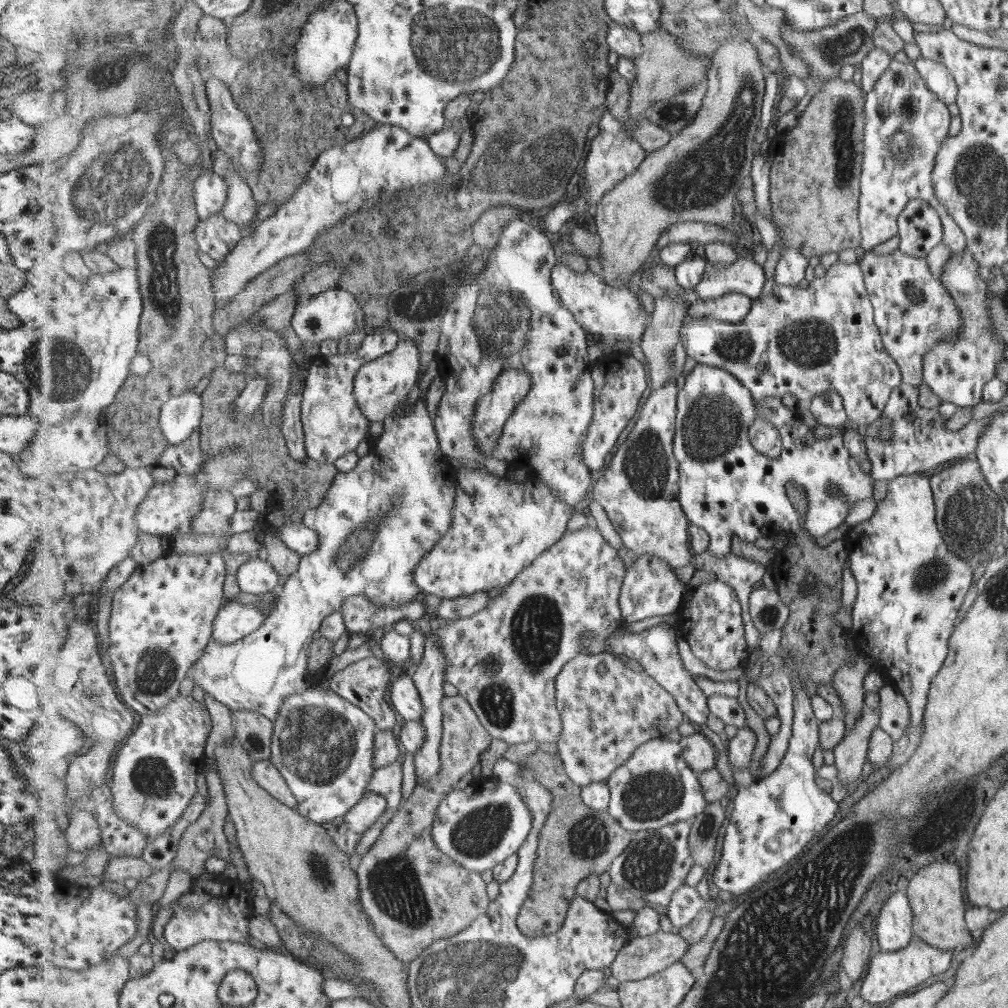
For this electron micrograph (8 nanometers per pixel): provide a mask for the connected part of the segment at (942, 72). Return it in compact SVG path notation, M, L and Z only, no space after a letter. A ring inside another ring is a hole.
M920 56L913 62L913 66L917 68L925 84L933 90L933 94L939 100L944 101L944 104L955 102L957 86L949 70L943 64Z

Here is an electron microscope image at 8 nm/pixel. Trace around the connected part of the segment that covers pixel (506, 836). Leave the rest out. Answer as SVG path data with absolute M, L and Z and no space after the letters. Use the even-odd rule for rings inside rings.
M494 776L488 779L478 778L473 780L464 789L453 790L446 799L441 801L437 811L436 822L433 823L433 840L447 856L457 860L457 864L465 866L475 873L493 870L497 865L517 853L521 845L529 838L533 830L533 810L529 804L525 804L525 798L521 796L519 788L496 779Z

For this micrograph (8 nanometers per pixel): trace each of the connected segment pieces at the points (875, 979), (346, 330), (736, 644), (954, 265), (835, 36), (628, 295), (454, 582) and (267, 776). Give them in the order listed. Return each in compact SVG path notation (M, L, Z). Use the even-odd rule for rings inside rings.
M912 937L908 946L903 947L900 951L881 950L880 953L872 956L860 988L860 996L869 1004L883 1004L891 998L901 997L901 994L905 994L909 990L919 990L920 988L917 986L921 982L945 972L949 962L951 962L949 950L933 948L932 945L925 944L923 940Z
M327 290L323 294L313 296L311 300L308 298L301 300L295 309L291 324L300 340L309 340L309 342L321 344L323 340L328 338L337 340L363 328L365 326L365 314L361 310L361 306L357 304L353 294L345 290Z
M717 579L707 583L692 583L676 615L680 624L678 630L684 633L684 637L690 645L692 653L709 669L727 672L727 670L737 670L737 668L746 667L753 654L753 650L748 646L742 603L736 594L736 590L731 586Z
M967 249L963 253L951 253L945 262L939 280L959 307L961 332L953 342L937 342L923 360L923 382L929 391L941 403L951 402L956 407L973 406L981 401L984 384L996 378L997 363L1005 359L1003 350L1007 346L1003 338L995 334L995 326L991 326L987 314L986 281L978 275L977 266Z
M865 11L846 17L839 24L811 32L799 32L797 28L793 28L790 25L782 27L781 34L783 40L786 44L795 47L797 56L804 63L808 64L808 78L805 81L807 94L799 100L793 109L778 118L775 127L776 133L789 132L793 129L813 95L821 91L825 81L829 81L835 75L840 75L841 69L845 65L863 62L865 56L873 50L873 34L875 34L877 26L879 26L879 19Z
M564 262L553 268L553 284L560 292L561 300L568 305L569 310L576 316L577 322L586 330L598 335L612 334L619 341L633 340L638 344L643 340L647 330L649 311L643 307L639 293L629 289L629 286L608 285L601 275L589 270L574 272Z
M459 469L455 485L457 508L453 511L453 526L449 527L445 538L421 559L416 570L416 584L422 593L441 599L457 599L487 593L493 588L507 588L539 555L561 540L575 512L575 508L553 492L551 485L535 477L517 483L490 474L486 469Z
M270 759L255 760L253 762L253 777L261 787L269 791L274 797L294 810L299 807L297 797L292 793L286 778Z

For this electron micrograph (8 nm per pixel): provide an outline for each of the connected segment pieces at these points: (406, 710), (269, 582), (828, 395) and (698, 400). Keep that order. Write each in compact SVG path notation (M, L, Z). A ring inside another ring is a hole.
M399 677L390 686L390 700L394 709L405 721L420 720L425 715L421 692L414 683L414 678Z
M263 555L256 559L244 559L237 570L237 581L243 593L261 595L280 587L279 574L273 564L269 564Z
M836 391L825 392L810 404L810 409L819 424L829 428L847 427L850 425L844 400Z
M698 363L694 369L686 376L684 382L684 388L678 392L678 412L676 418L676 435L673 442L673 448L675 448L675 453L677 460L680 461L680 501L681 506L685 511L685 514L688 516L691 525L701 526L703 530L709 532L711 538L710 548L708 549L712 553L715 553L717 557L725 557L725 555L733 554L733 536L738 536L746 541L754 541L757 538L761 538L763 534L772 536L777 535L781 530L793 533L801 530L801 528L807 528L807 531L811 536L825 536L829 534L831 530L839 528L841 524L845 524L847 516L849 516L849 510L857 500L863 500L863 498L870 498L873 496L873 478L869 474L865 474L863 469L867 466L859 462L853 455L850 453L850 450L845 446L844 435L837 432L831 434L830 437L826 439L817 439L813 436L813 427L810 427L809 424L805 424L798 411L793 412L793 418L791 418L791 424L789 428L781 428L781 432L785 432L785 436L793 436L793 440L797 442L783 442L783 450L777 458L771 458L765 456L765 454L759 452L751 440L749 440L749 427L753 425L755 417L757 417L757 411L759 415L763 415L763 407L761 410L757 410L757 405L759 405L755 399L753 399L752 392L749 391L749 388L746 388L736 376L733 376L733 373L727 372L723 368L712 367L709 365L704 365ZM793 480L793 482L799 482L805 486L805 490L809 492L809 514L807 514L807 520L801 518L801 514L797 510L793 510L793 504L791 500L787 498L787 482Z

